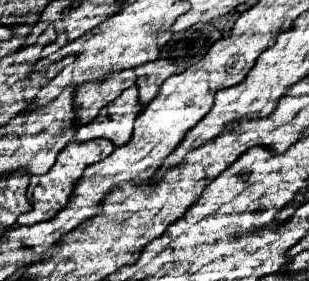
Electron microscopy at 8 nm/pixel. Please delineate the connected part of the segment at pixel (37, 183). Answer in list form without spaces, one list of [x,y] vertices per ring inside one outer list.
[[[99,138],[99,140],[89,140],[89,142],[71,142],[67,144],[59,156],[57,156],[57,162],[53,164],[53,168],[45,174],[45,176],[35,176],[31,178],[31,184],[27,188],[27,200],[31,202],[31,212],[27,214],[21,214],[17,218],[17,224],[21,226],[33,226],[33,224],[39,224],[39,222],[47,222],[49,218],[55,218],[55,214],[67,206],[69,198],[71,198],[71,192],[75,190],[79,178],[83,176],[85,168],[103,160],[105,156],[109,156],[113,152],[115,146],[111,146],[109,140],[105,138]]]

